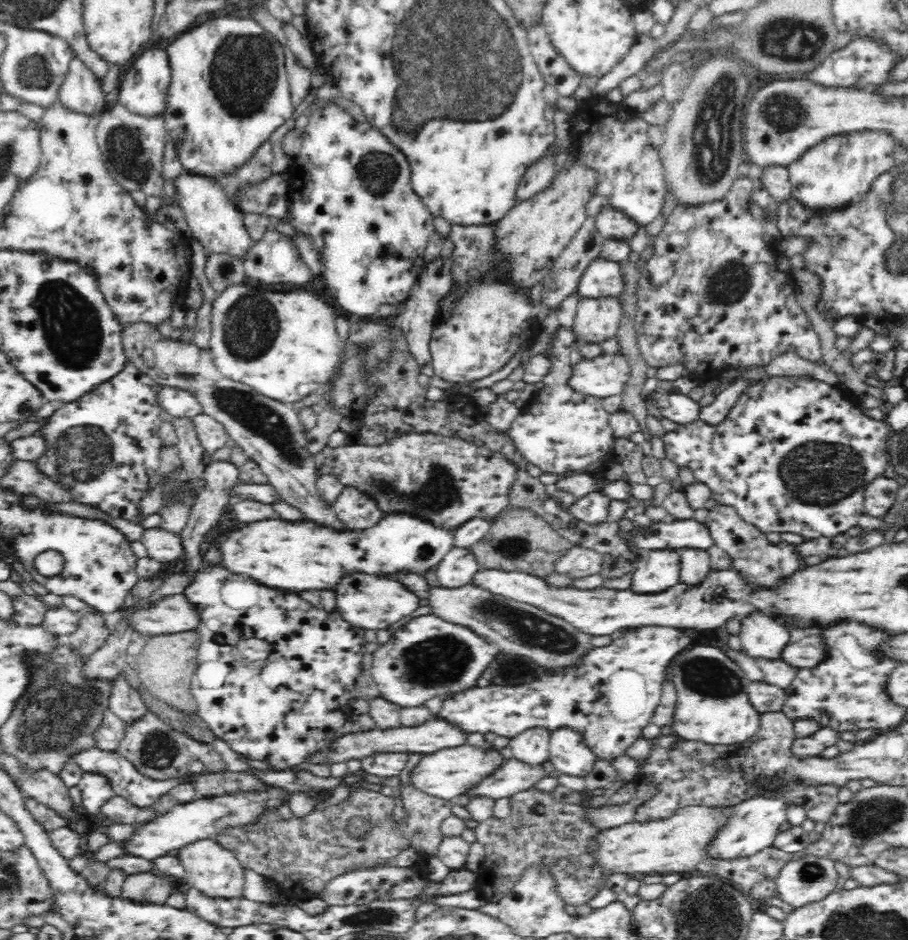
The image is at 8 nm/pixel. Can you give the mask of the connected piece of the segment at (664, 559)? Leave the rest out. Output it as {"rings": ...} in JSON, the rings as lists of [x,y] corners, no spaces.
{"rings":[[[654,550],[643,555],[630,584],[634,594],[660,594],[678,584],[680,557],[676,551]]]}

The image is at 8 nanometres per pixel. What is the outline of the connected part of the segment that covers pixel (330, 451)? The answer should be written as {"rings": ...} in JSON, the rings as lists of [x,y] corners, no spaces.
{"rings":[[[406,434],[382,446],[350,444],[332,448],[326,445],[315,455],[318,474],[334,473],[340,477],[344,485],[353,484],[365,489],[377,500],[384,512],[414,512],[447,528],[456,528],[469,518],[496,516],[508,505],[507,490],[516,472],[515,466],[507,456],[502,458],[488,448],[433,434]]]}

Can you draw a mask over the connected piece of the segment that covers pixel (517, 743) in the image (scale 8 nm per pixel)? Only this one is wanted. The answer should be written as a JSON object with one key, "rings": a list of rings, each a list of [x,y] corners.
{"rings":[[[530,727],[511,738],[507,752],[530,764],[549,760],[551,730],[544,727]]]}

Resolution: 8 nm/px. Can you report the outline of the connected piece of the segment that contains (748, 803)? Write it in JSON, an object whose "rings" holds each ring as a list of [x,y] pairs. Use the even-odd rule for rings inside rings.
{"rings":[[[754,793],[750,798],[736,803],[734,805],[735,818],[713,843],[713,856],[749,855],[761,848],[772,845],[774,837],[779,832],[778,828],[783,822],[787,822],[790,806],[791,803],[787,799],[779,795],[764,795],[764,793]]]}

